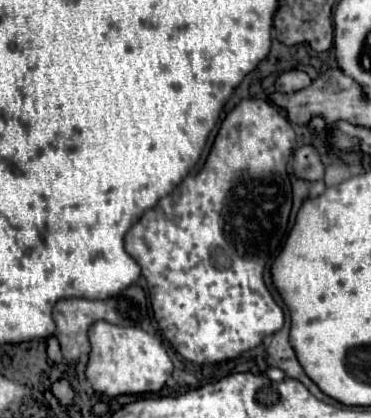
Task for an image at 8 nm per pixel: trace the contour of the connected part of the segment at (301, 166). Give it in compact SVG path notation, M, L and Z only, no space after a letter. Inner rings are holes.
M303 145L303 147L295 149L293 169L295 169L297 177L309 179L309 181L321 181L323 171L325 171L323 163L321 163L321 157L319 157L319 153L313 145Z

